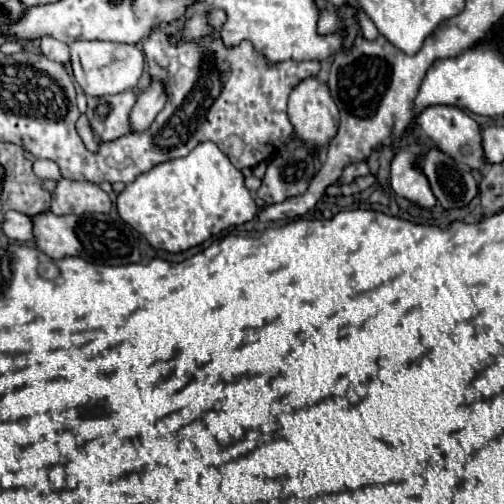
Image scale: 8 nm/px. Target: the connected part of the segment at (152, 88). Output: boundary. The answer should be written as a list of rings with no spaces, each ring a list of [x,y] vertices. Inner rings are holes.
[[[152,82],[142,94],[138,96],[132,112],[130,112],[130,130],[144,132],[156,120],[158,112],[164,108],[164,86]]]

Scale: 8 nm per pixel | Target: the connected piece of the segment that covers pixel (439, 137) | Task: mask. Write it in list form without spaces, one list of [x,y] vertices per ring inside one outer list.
[[[430,106],[426,108],[418,118],[416,118],[420,130],[434,140],[434,144],[452,156],[460,164],[468,164],[468,168],[474,170],[484,170],[486,158],[484,158],[484,148],[482,148],[482,136],[480,136],[480,126],[464,114],[464,110],[456,106]]]

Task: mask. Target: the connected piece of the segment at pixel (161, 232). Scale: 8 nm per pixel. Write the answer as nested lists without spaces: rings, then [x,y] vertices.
[[[202,142],[188,156],[168,160],[164,164],[156,164],[152,170],[140,174],[132,184],[128,184],[118,194],[116,206],[118,206],[120,218],[126,224],[130,224],[136,232],[146,236],[152,248],[166,250],[172,254],[186,252],[232,226],[246,224],[258,212],[256,202],[252,200],[250,192],[244,186],[242,172],[230,164],[228,156],[214,142]]]

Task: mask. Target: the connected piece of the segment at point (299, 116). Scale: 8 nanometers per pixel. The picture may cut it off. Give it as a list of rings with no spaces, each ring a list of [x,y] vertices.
[[[308,78],[304,82],[300,82],[292,94],[290,94],[290,100],[288,100],[288,116],[290,116],[290,122],[294,126],[294,132],[300,140],[312,144],[318,152],[326,150],[330,140],[336,136],[338,132],[338,108],[328,92],[328,86],[320,84],[316,78]]]

